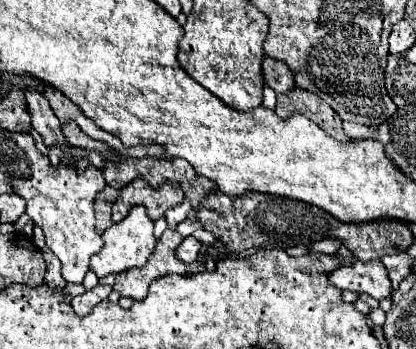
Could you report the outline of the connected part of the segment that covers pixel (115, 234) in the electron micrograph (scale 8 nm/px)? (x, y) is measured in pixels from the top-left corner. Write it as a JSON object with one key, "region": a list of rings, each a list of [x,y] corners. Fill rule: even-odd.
{"region":[[[135,206],[129,210],[129,214],[117,222],[115,226],[107,228],[103,232],[103,248],[91,256],[91,270],[101,278],[105,274],[119,274],[129,268],[139,268],[147,262],[147,258],[153,252],[155,236],[153,236],[153,220],[147,216],[145,206]]]}

